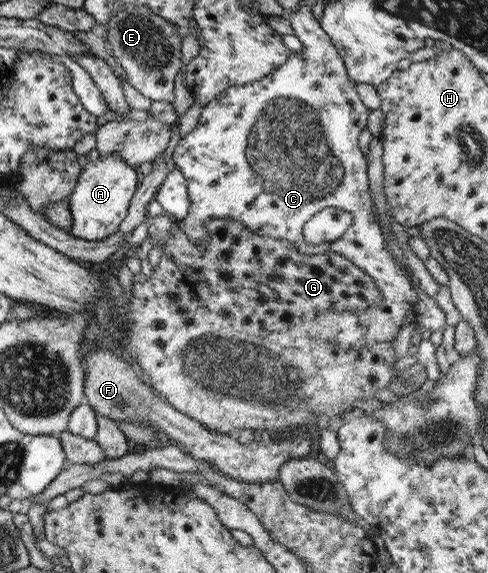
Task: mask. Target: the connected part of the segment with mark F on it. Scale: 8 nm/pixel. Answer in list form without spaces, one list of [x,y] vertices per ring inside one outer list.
[[[81,345],[82,365],[84,366],[83,393],[84,402],[96,413],[112,420],[125,421],[139,425],[157,427],[168,439],[179,446],[189,457],[203,459],[219,474],[243,484],[255,484],[259,481],[277,480],[279,466],[286,461],[307,457],[311,448],[309,435],[302,434],[284,441],[270,441],[264,437],[261,443],[239,444],[236,436],[215,433],[205,429],[194,419],[173,409],[153,389],[147,387],[131,369],[129,363],[113,354],[104,345]]]

